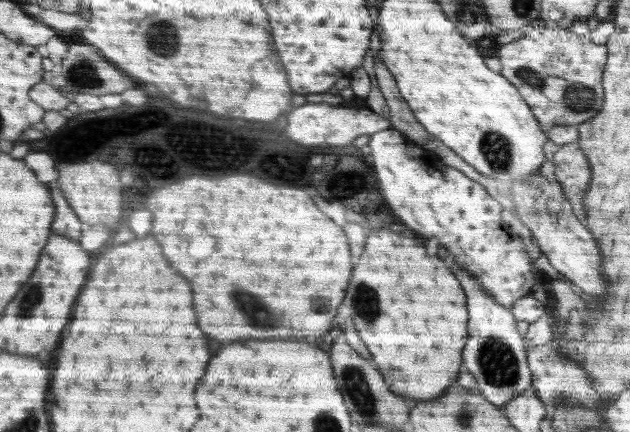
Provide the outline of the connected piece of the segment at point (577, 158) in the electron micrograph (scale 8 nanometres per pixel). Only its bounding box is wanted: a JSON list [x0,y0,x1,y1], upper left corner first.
[553,140,591,220]

